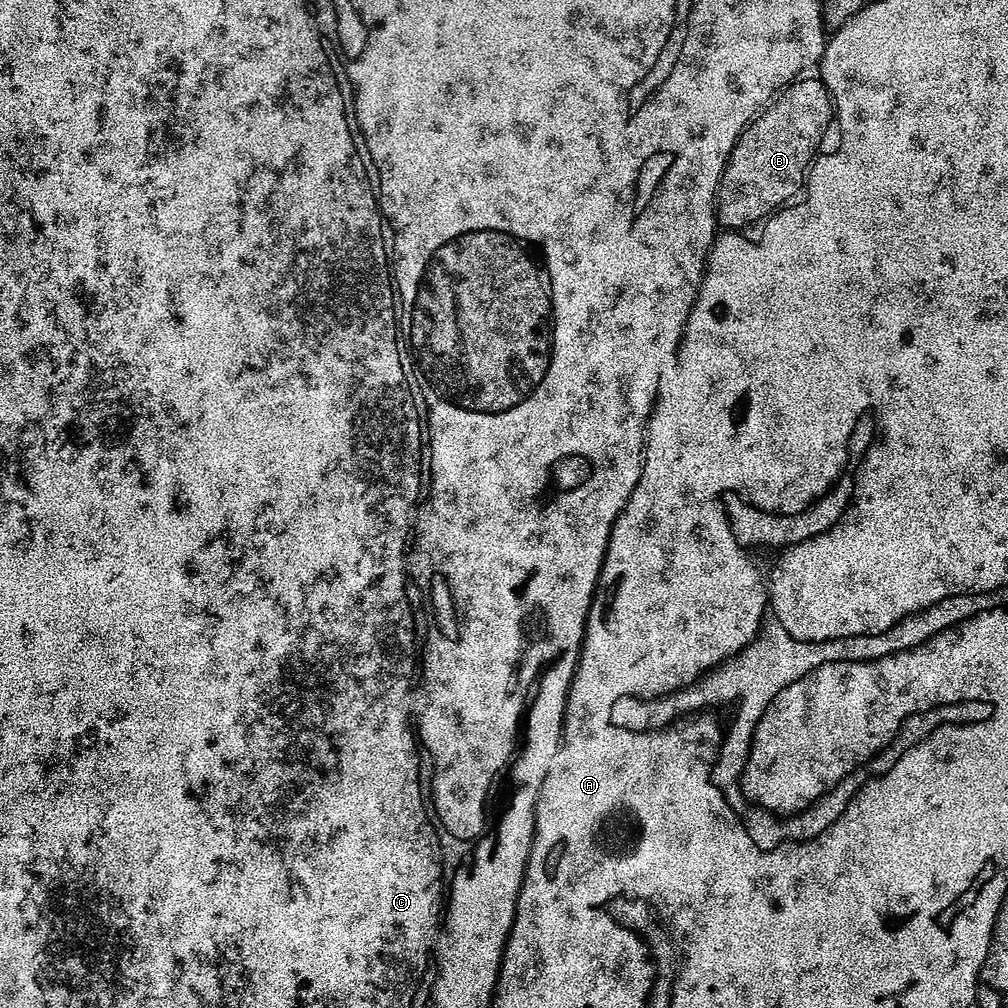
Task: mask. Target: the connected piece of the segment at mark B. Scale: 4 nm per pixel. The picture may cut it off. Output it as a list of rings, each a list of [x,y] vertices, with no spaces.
[[[804,78],[784,89],[748,125],[734,146],[724,175],[720,177],[716,206],[719,227],[724,230],[748,230],[744,228],[763,225],[792,202],[799,192],[801,195],[812,161],[821,151],[820,143],[833,124],[832,96],[822,80]]]

